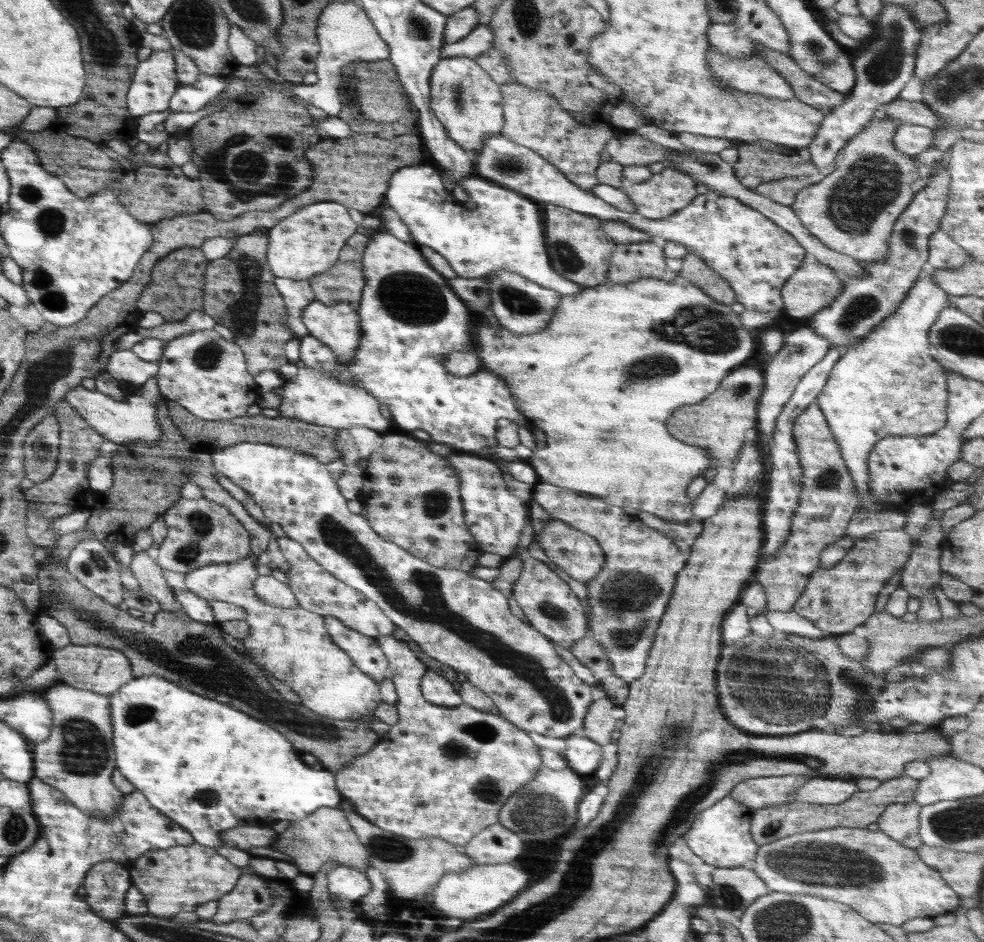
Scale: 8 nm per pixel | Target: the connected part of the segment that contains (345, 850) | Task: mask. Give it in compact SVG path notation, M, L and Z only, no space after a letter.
M322 806L310 812L306 818L292 820L284 834L280 834L278 838L278 852L290 856L289 861L304 875L316 874L320 870L328 870L329 873L338 866L350 866L360 872L366 872L370 866L366 847L359 841L346 818L345 811L339 806Z

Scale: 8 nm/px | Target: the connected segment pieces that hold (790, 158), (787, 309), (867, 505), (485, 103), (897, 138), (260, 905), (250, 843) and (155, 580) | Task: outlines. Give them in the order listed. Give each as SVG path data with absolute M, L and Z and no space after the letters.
M750 143L736 148L738 160L733 163L738 181L746 188L754 189L760 182L774 182L785 178L819 175L811 159L804 160L796 149L758 150L754 152Z
M805 255L798 270L782 286L783 314L804 318L826 307L842 293L840 274Z
M928 264L924 266L914 287L910 289L908 296L902 300L900 308L892 316L888 316L888 319L884 320L880 326L876 326L872 334L868 334L862 342L852 344L844 350L843 355L830 371L826 384L817 399L833 440L840 446L842 459L850 477L854 480L854 486L860 498L860 505L856 507L856 512L884 512L884 510L892 509L890 501L880 501L876 495L872 495L868 487L871 479L868 475L868 460L874 445L881 439L891 438L894 435L933 434L946 425L948 384L946 384L944 369L936 362L930 351L928 332L938 320L940 312L950 306L950 300L949 294L934 283L930 269L932 267Z
M456 56L440 60L432 70L429 94L434 116L448 136L466 152L478 154L486 138L501 134L504 115L500 87L474 59Z
M910 123L899 124L892 137L894 148L912 157L926 151L932 145L932 141L934 141L934 129Z
M242 873L236 887L217 901L217 912L211 919L214 923L240 921L264 913L274 905L274 892L256 876Z
M236 826L220 832L223 844L247 850L251 847L265 847L272 843L276 832L272 828L260 826Z
M146 551L133 554L130 570L138 580L141 590L154 596L160 603L160 610L174 611L180 608L174 592L168 587L164 579L161 567L154 562Z

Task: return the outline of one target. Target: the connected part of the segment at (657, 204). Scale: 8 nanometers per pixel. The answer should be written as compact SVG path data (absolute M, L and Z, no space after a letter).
M666 168L637 185L627 185L626 194L636 205L636 212L649 219L663 219L686 208L697 196L696 184L690 176L676 168Z

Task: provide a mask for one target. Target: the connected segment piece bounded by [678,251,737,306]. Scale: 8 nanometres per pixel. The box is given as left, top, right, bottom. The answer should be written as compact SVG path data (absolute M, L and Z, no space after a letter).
M688 251L683 258L678 278L692 282L694 286L698 286L706 296L710 296L718 304L730 306L737 302L732 286L726 280L722 280L718 272L714 272L710 266L706 266L706 262L694 252Z

